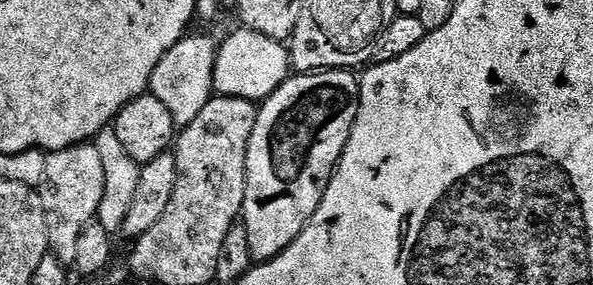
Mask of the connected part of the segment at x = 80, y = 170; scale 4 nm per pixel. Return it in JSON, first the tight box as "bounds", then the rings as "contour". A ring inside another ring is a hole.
{"bounds":[40,142,105,264],"contour":[[[93,142],[79,143],[77,147],[47,154],[40,194],[48,221],[50,251],[62,263],[77,264],[76,245],[86,226],[97,220],[100,203],[104,201],[105,180],[100,149]]]}

